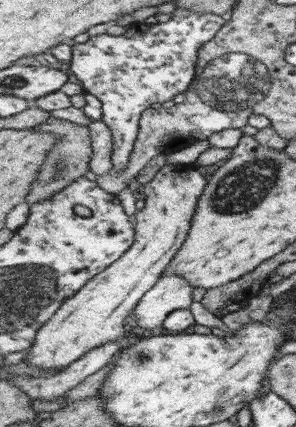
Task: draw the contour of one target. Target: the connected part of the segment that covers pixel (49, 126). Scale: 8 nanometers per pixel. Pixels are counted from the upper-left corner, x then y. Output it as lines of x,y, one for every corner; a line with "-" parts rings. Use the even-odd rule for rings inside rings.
50,117
48,121
36,124
36,127
31,128
31,130
58,134
60,141
56,143
56,148
48,153
46,162
42,163
42,168
38,171
38,178
35,184
32,185
31,193
26,198
26,202
29,205
54,197
56,193
64,190
68,184
72,184
74,180
78,180
84,176
93,153
92,137
90,136
90,127
88,125
80,125
69,120

